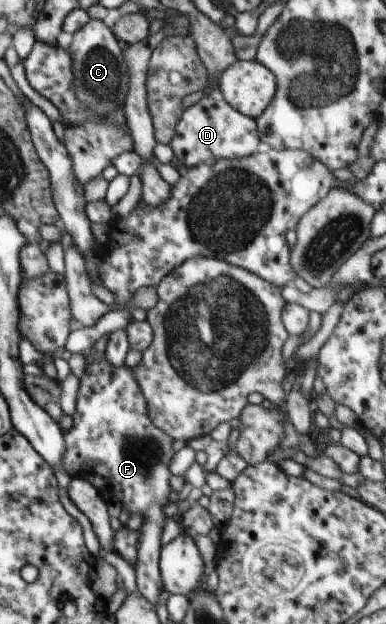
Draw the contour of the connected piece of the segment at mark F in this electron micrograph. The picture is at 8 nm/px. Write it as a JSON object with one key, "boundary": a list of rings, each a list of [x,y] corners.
{"boundary":[[[105,354],[93,362],[86,362],[85,373],[79,378],[79,394],[72,419],[71,430],[63,432],[63,470],[72,479],[89,482],[106,502],[118,498],[123,511],[131,516],[142,516],[134,566],[136,584],[139,592],[156,607],[159,594],[164,590],[159,566],[161,537],[167,519],[163,507],[171,503],[169,494],[173,489],[169,464],[175,456],[175,440],[151,422],[149,406],[133,376],[133,368],[125,364],[111,366]]]}

